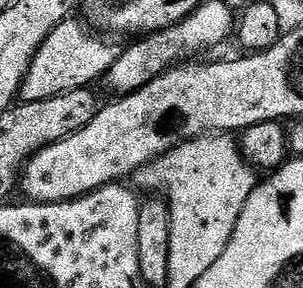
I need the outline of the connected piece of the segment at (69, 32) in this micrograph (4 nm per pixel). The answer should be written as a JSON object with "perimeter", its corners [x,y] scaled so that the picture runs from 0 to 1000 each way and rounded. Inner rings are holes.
{"perimeter":[[[238,59],[201,73],[162,115],[162,128],[135,156],[129,177],[99,198],[102,222],[76,247],[76,292],[63,302],[63,344],[83,358],[109,351],[162,351],[162,337],[191,337],[201,323],[241,323],[241,309],[300,302],[337,278],[360,240],[393,205],[396,153],[376,132],[343,128],[304,97],[257,80]]]}

